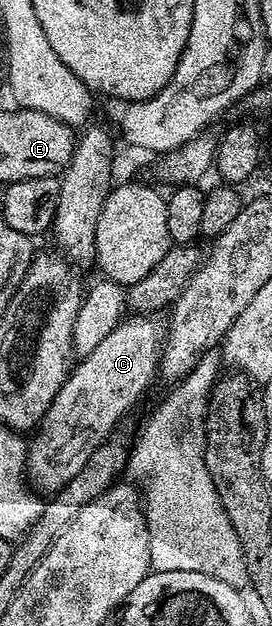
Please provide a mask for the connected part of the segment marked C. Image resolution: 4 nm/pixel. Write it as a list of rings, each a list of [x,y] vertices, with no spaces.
[[[131,316],[122,320],[113,329],[111,336],[107,336],[101,343],[95,344],[95,352],[84,355],[70,369],[68,378],[61,385],[55,400],[51,402],[51,408],[41,418],[41,425],[32,435],[33,442],[31,438],[27,446],[27,478],[38,491],[62,490],[72,478],[79,476],[83,464],[87,464],[87,460],[91,460],[91,452],[95,452],[95,448],[99,448],[106,442],[112,435],[109,433],[120,424],[121,417],[148,392],[153,377],[156,379],[159,374],[163,345],[163,326],[155,319],[156,317],[153,316]]]

